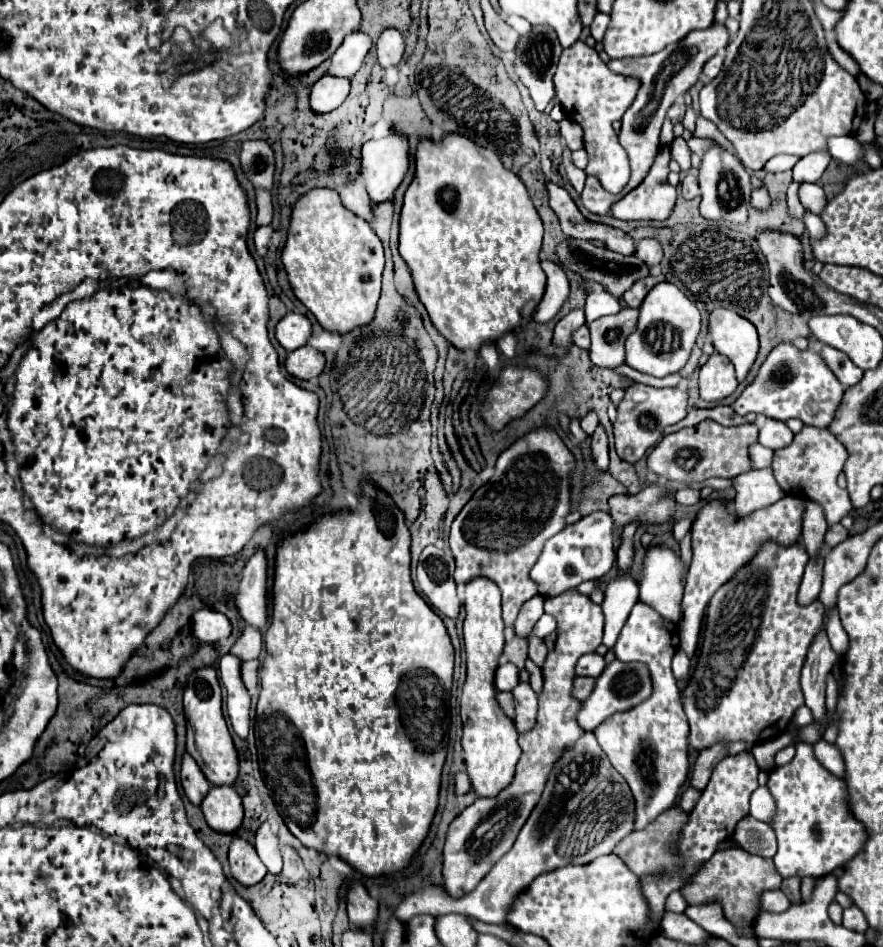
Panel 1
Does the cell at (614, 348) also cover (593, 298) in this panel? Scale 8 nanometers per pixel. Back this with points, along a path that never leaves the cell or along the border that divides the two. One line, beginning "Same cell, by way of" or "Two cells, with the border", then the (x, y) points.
Two cells, with the border (588, 327), (589, 325), (592, 325), (592, 322), (598, 320), (598, 318), (601, 318), (605, 315), (617, 314), (623, 308)

